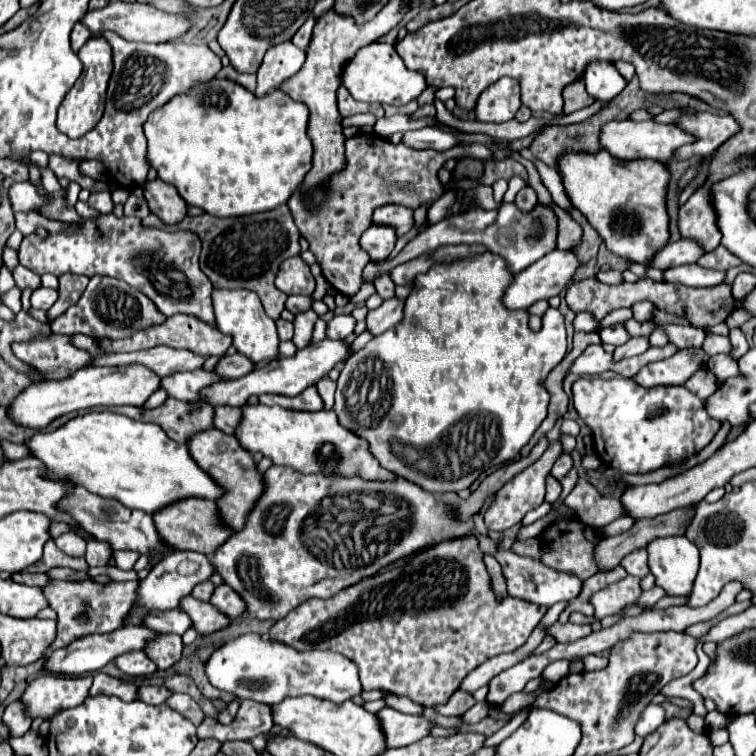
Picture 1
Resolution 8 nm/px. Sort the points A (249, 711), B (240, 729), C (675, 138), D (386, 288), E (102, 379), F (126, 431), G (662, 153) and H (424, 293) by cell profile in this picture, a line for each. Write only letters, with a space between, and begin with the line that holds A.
A B
C G
D
E
F
H

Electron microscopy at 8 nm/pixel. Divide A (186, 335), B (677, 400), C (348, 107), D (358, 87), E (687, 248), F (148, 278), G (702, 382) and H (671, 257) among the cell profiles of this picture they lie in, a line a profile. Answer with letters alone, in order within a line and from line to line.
A
B
C
D
E H
F
G

